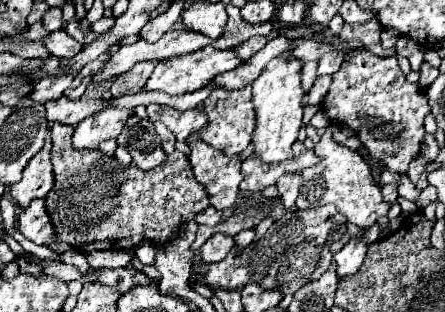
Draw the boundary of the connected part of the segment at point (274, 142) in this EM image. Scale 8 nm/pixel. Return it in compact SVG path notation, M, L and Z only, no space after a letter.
M293 56L289 58L277 58L271 60L261 76L253 82L253 106L255 106L255 116L257 116L257 128L253 130L251 144L253 144L253 154L261 158L263 162L283 162L291 160L293 152L291 146L297 140L297 132L301 128L301 118L303 118L303 104L305 104L305 92L301 88L301 78L299 78L301 62L295 60Z

